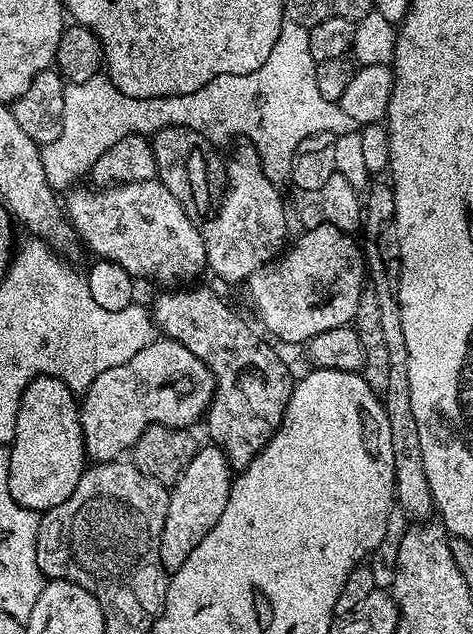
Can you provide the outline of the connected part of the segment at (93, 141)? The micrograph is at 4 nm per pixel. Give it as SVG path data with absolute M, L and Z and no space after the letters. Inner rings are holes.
M289 20L283 21L280 28L280 36L276 36L276 45L272 48L272 53L267 56L262 62L259 62L257 66L247 69L245 72L239 72L237 74L221 74L216 76L208 84L204 84L204 88L200 88L196 92L191 94L177 94L171 98L133 98L132 96L124 96L116 89L116 87L110 83L109 77L97 76L84 83L69 83L66 86L64 92L64 116L62 117L62 131L60 136L54 141L51 146L41 147L42 164L44 166L44 176L48 180L48 184L56 192L66 192L71 189L78 177L85 175L93 166L94 162L100 156L104 156L104 152L108 152L108 148L112 148L112 144L116 144L116 140L120 140L124 136L129 134L145 134L147 136L153 135L155 130L162 130L166 126L182 126L184 128L192 128L196 132L200 132L205 138L210 139L215 144L221 144L225 138L238 137L238 140L245 140L252 147L255 154L258 155L259 161L262 162L262 170L268 176L268 180L276 187L282 188L290 182L290 169L292 168L292 156L296 152L296 148L304 140L308 140L312 136L317 134L333 134L335 136L340 134L353 134L356 130L355 122L350 120L336 102L329 102L324 100L324 96L320 96L320 87L316 84L316 68L318 63L314 61L312 56L312 48L308 48L308 40L310 39L310 32L307 27L296 24Z

